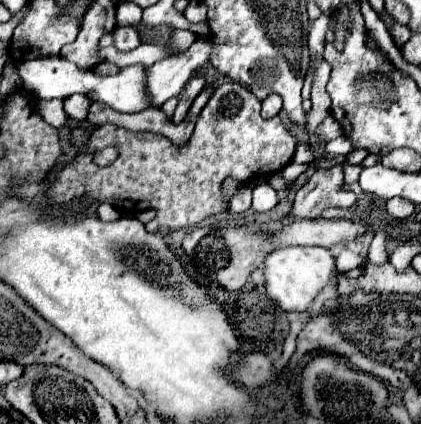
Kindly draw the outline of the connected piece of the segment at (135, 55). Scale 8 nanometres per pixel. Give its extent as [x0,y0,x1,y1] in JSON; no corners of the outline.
[98,44,172,68]

